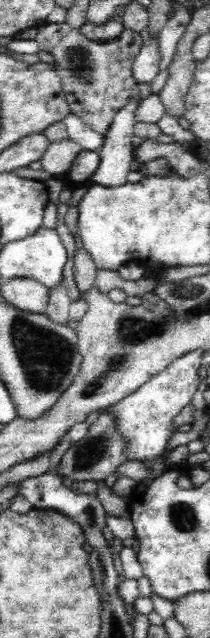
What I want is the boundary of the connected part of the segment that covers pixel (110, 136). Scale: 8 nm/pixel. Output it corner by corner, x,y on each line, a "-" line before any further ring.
138,94
112,117
103,146
98,151
100,161
97,170
90,181
103,186
116,186
127,182
130,173
130,163
134,157
135,148
132,137
136,125
135,111
142,98

